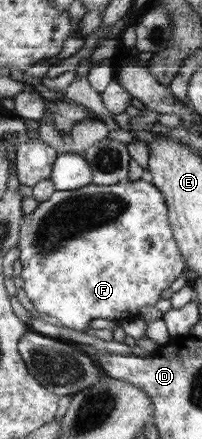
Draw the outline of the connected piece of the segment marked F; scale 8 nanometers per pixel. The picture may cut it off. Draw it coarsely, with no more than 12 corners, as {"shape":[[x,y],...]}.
{"shape":[[147,177],[25,214],[18,279],[79,332],[183,273]]}

